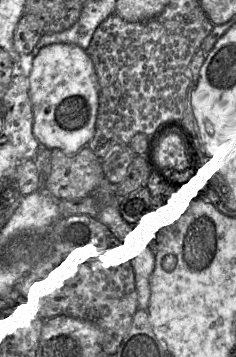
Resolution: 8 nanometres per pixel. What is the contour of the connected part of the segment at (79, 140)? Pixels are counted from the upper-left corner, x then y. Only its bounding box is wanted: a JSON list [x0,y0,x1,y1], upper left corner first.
[29,43,100,155]

